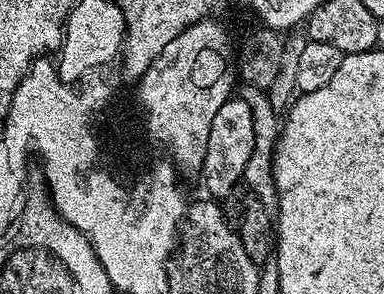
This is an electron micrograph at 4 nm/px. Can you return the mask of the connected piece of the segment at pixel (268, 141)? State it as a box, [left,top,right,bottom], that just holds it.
[242,47,297,214]

